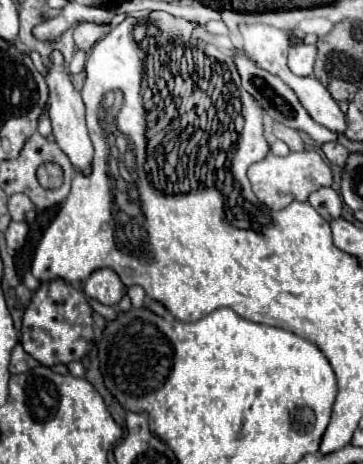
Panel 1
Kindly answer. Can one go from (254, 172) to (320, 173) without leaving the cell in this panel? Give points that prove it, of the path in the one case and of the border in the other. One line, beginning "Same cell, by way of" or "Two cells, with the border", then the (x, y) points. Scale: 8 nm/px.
Same cell, by way of (263, 169)

